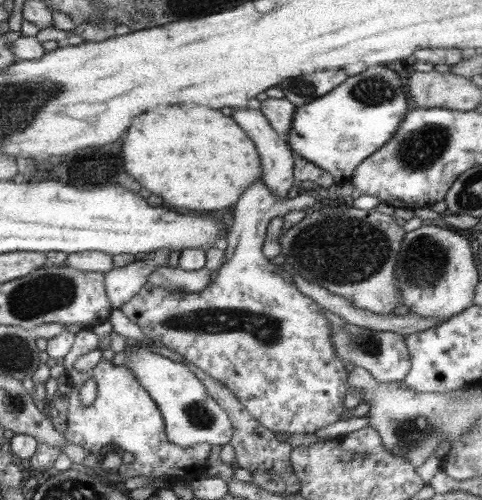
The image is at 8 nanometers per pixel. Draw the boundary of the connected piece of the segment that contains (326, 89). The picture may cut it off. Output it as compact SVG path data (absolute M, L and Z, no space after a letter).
M365 63L347 65L342 69L307 73L292 79L285 79L280 87L284 90L284 98L295 107L312 103L321 99L344 83L345 80L363 72Z

